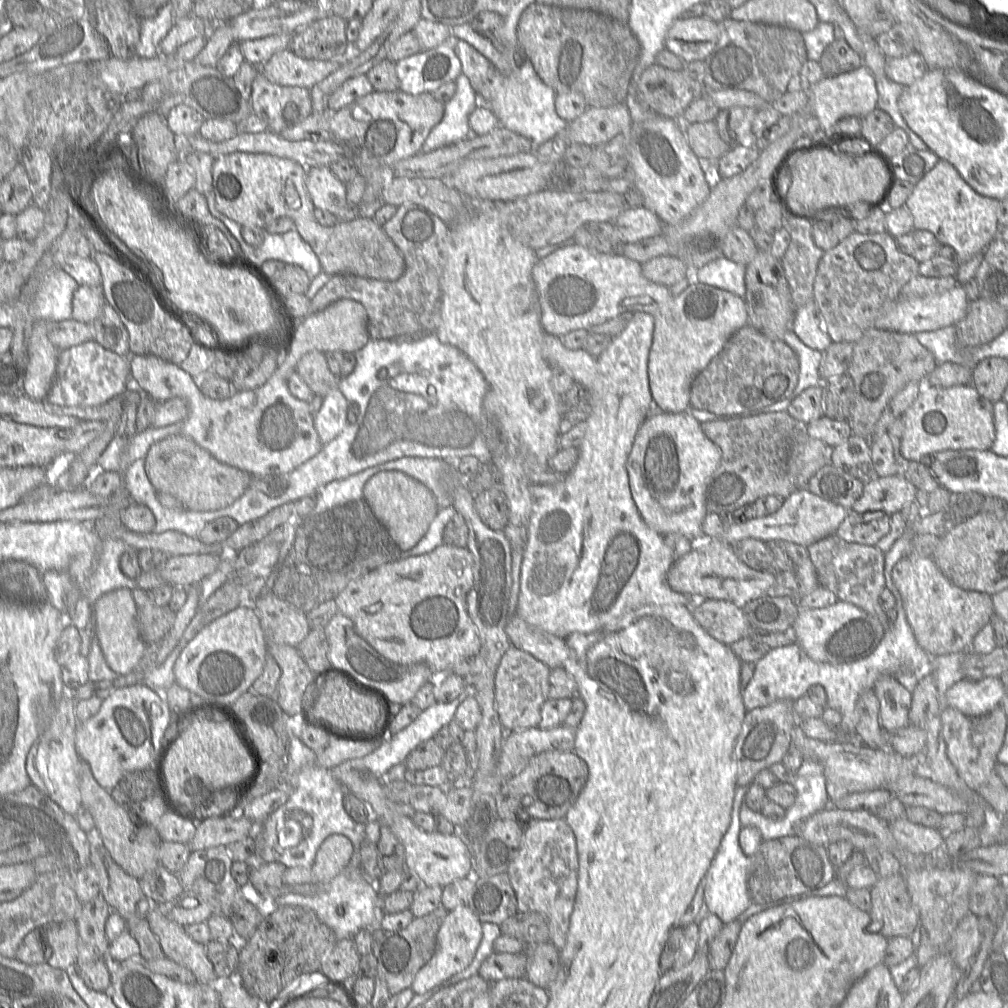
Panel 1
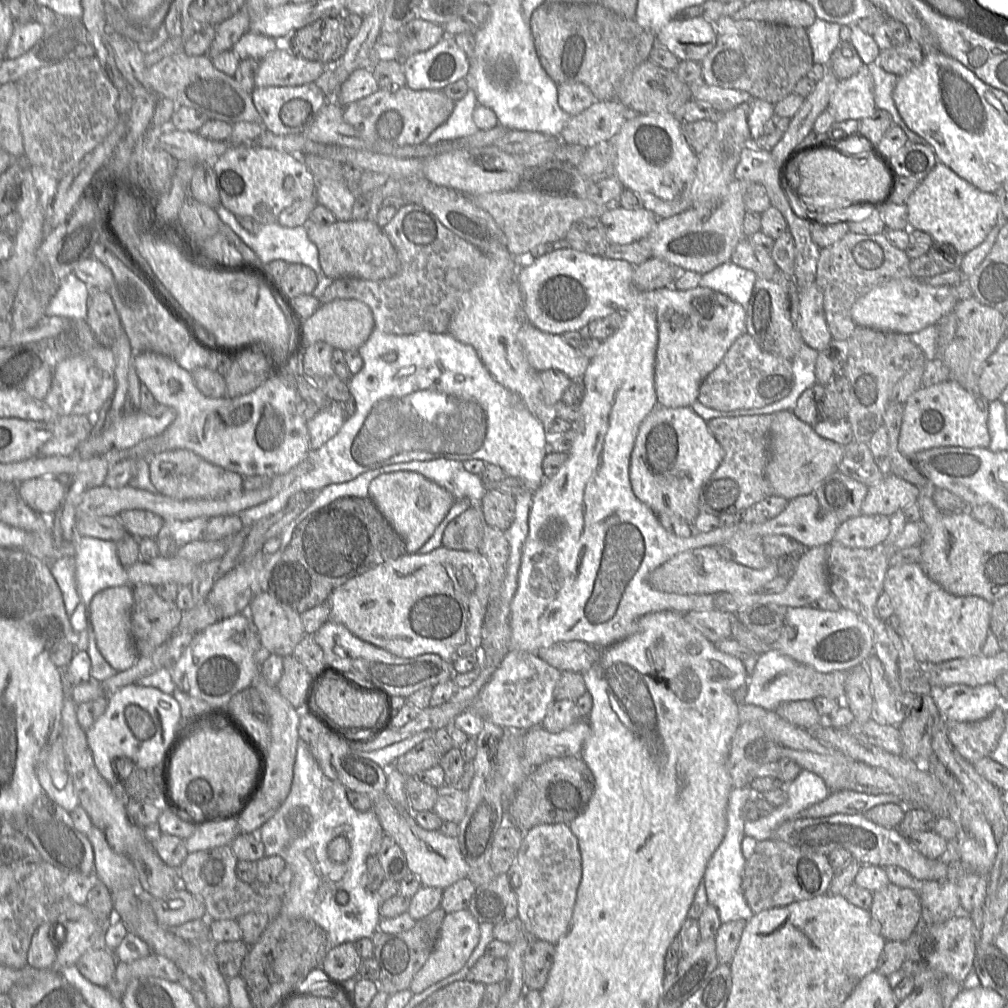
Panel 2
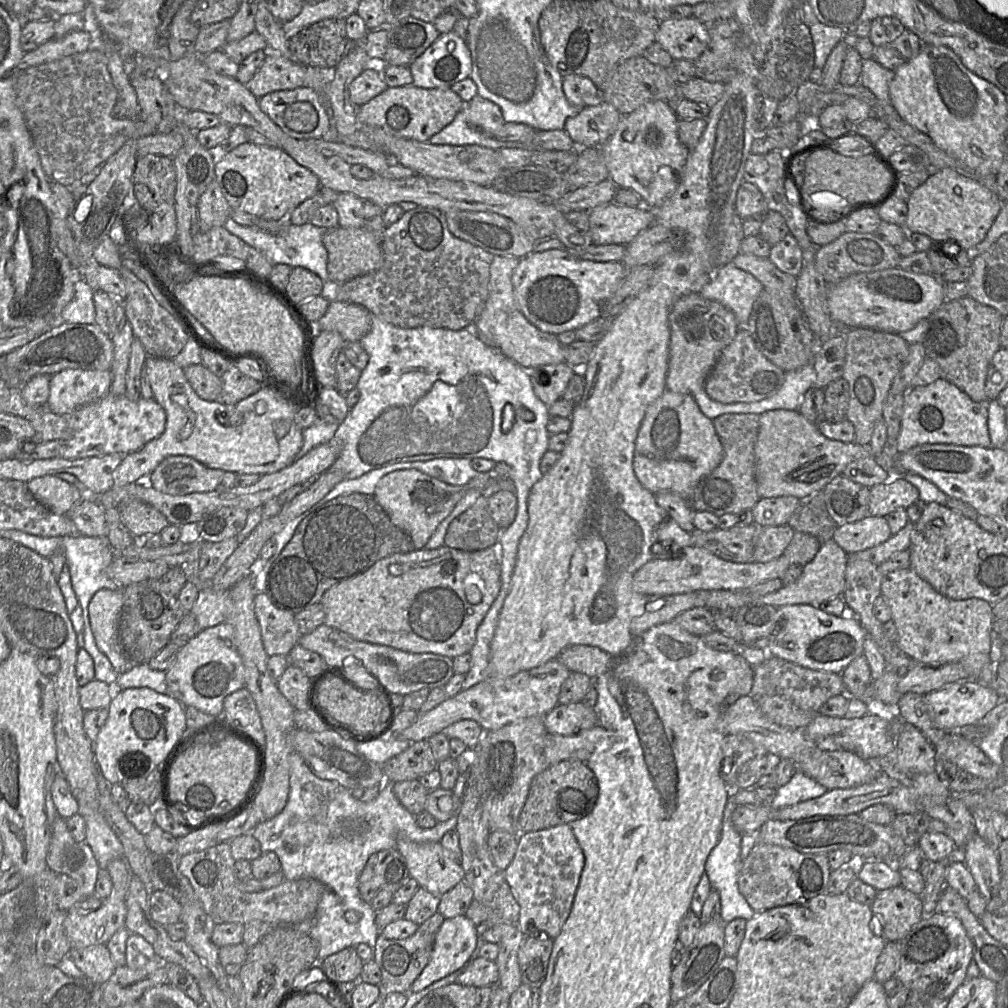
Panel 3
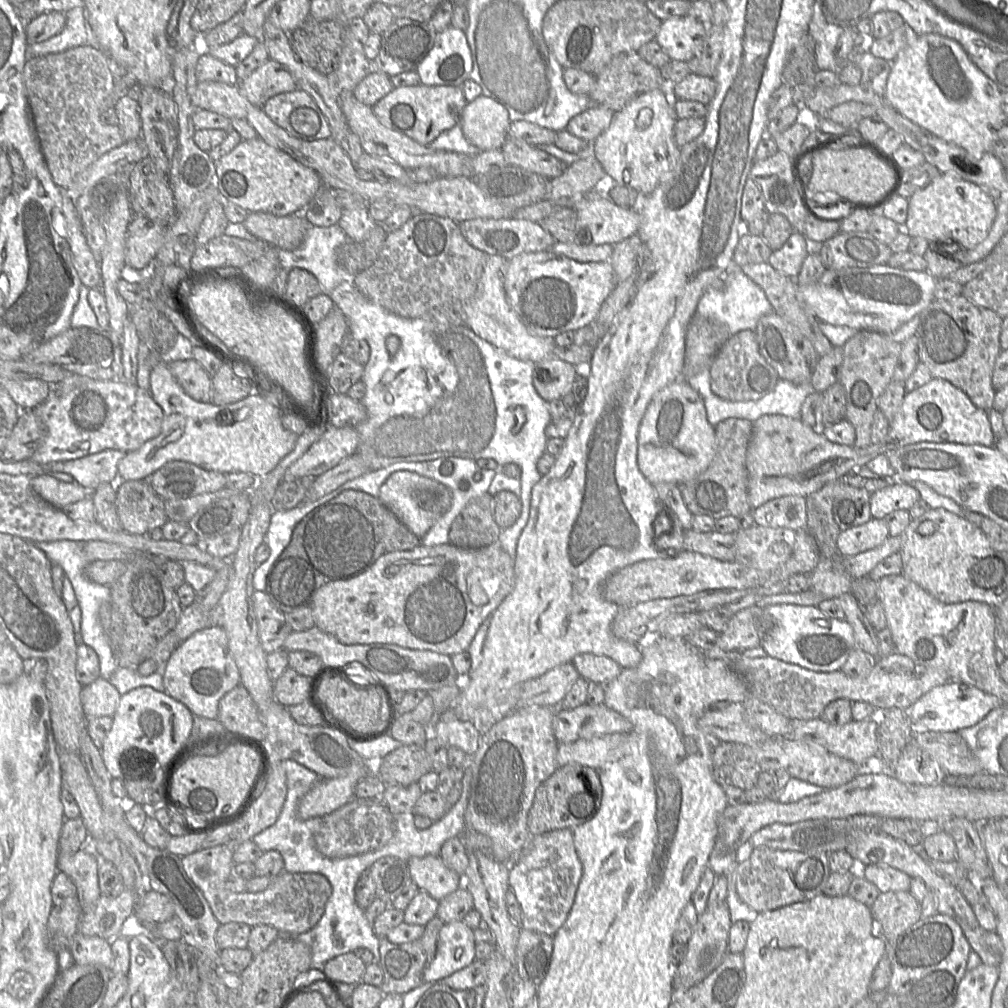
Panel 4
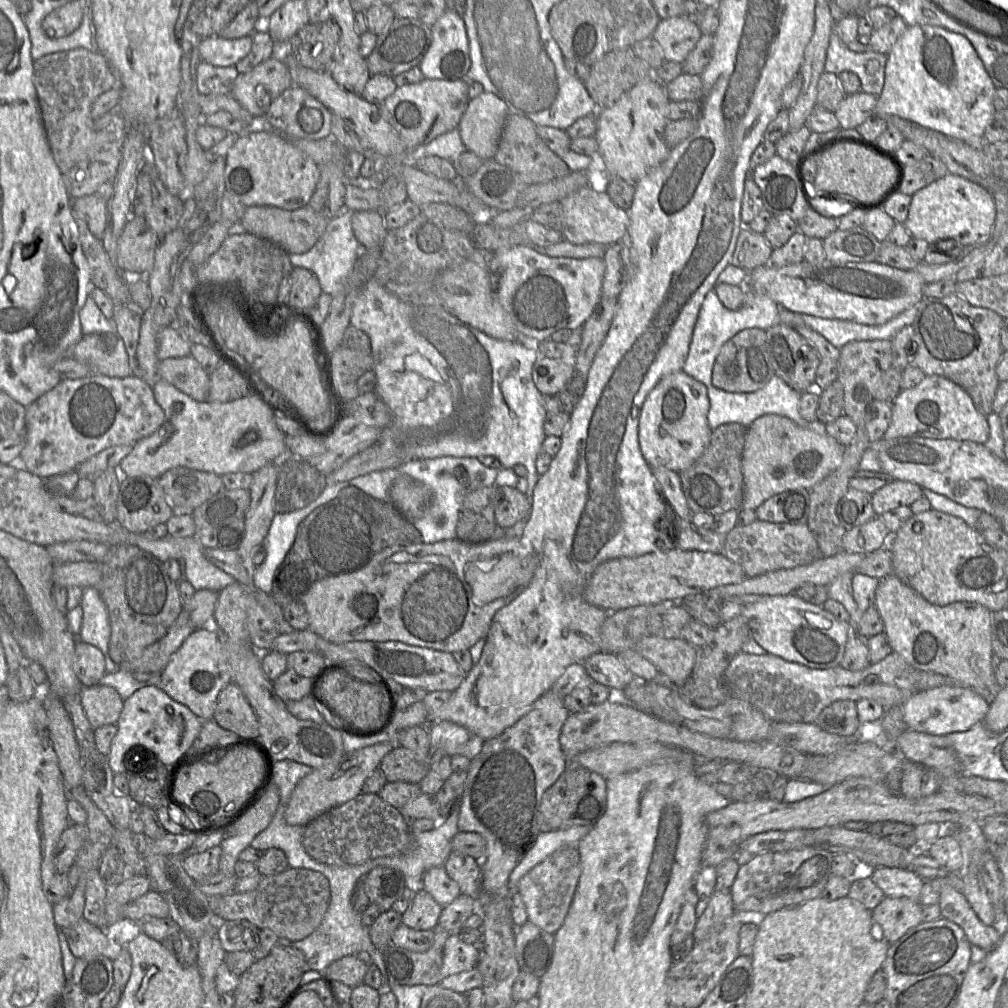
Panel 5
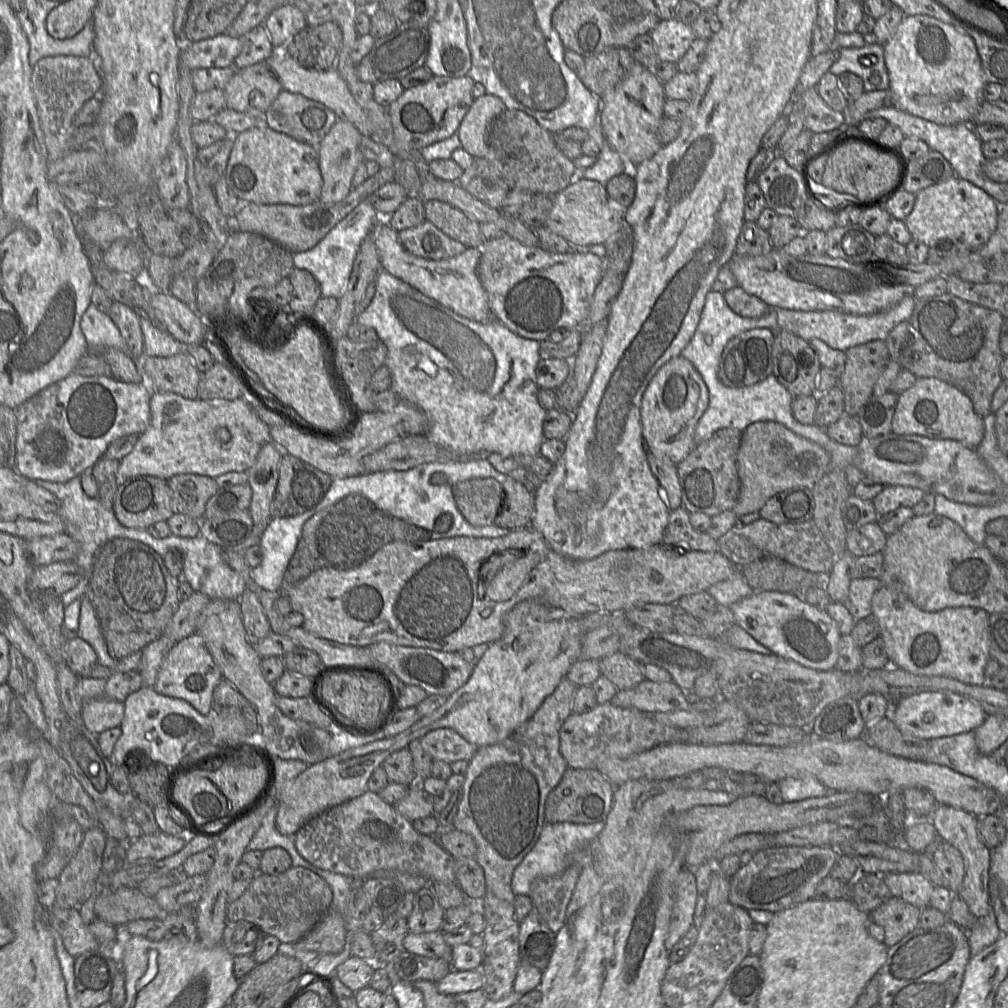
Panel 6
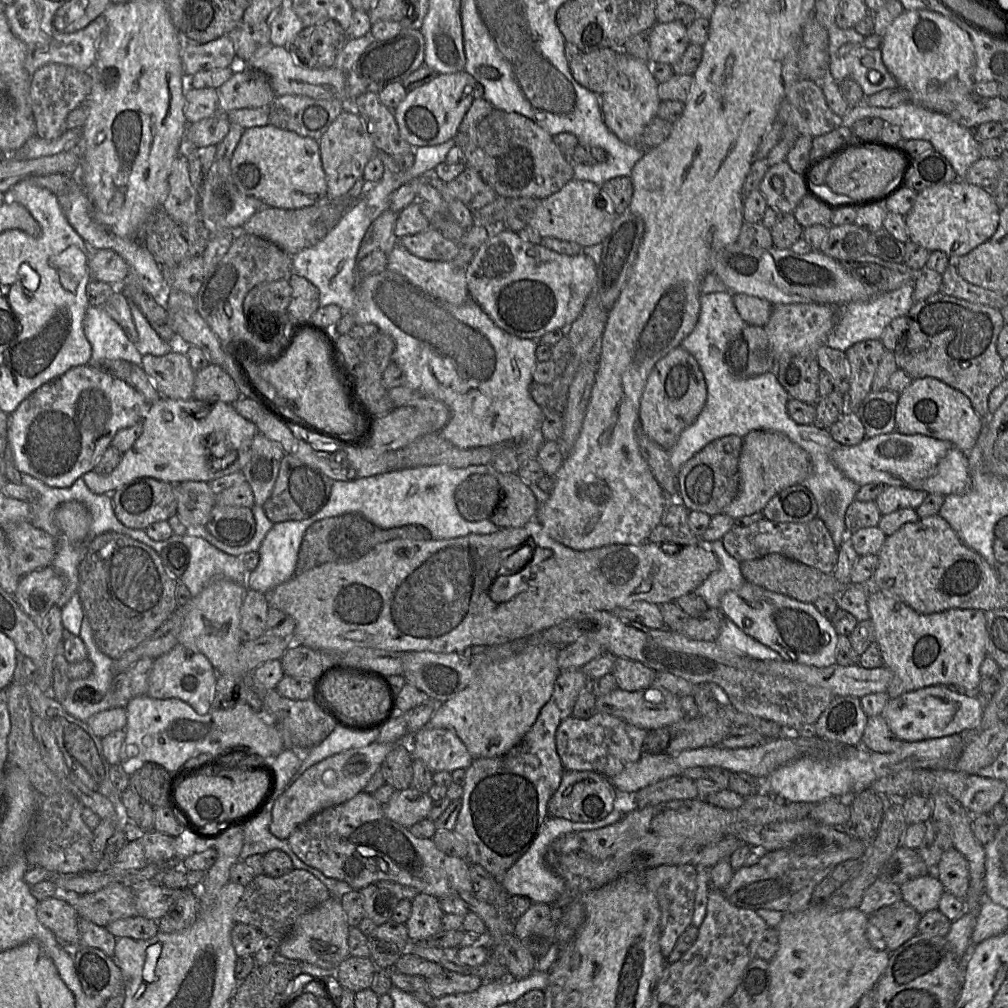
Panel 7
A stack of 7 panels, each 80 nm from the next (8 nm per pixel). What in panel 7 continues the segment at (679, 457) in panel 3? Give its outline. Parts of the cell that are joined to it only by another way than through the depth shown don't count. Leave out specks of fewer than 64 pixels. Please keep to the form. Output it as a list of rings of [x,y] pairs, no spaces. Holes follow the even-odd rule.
[[[682,346],[671,350],[652,369],[640,400],[639,428],[666,451],[677,443],[682,432],[691,426],[707,400],[707,386],[701,368]]]

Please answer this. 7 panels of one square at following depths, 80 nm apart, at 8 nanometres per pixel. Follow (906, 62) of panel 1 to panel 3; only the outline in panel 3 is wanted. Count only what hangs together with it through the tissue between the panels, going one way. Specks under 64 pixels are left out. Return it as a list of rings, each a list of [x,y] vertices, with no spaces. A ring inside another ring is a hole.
[[[906,30],[894,41],[874,46],[872,58],[882,67],[895,70],[913,59],[922,47],[921,40],[913,32]]]

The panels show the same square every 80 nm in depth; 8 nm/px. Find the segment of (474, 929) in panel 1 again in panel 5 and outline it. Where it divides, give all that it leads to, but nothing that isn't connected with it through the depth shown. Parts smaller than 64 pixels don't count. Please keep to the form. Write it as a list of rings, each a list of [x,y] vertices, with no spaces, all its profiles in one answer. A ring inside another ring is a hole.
[[[450,933],[443,949],[441,980],[471,970],[477,966],[479,959],[480,952],[473,945],[461,941],[457,933]]]

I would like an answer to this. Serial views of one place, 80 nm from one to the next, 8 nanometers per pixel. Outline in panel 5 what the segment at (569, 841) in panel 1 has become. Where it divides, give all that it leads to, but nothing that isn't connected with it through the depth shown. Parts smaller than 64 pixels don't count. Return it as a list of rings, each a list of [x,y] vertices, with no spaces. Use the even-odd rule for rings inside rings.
[[[576,847],[562,848],[531,869],[517,887],[526,905],[528,921],[555,934],[568,913],[580,875],[581,863]]]

